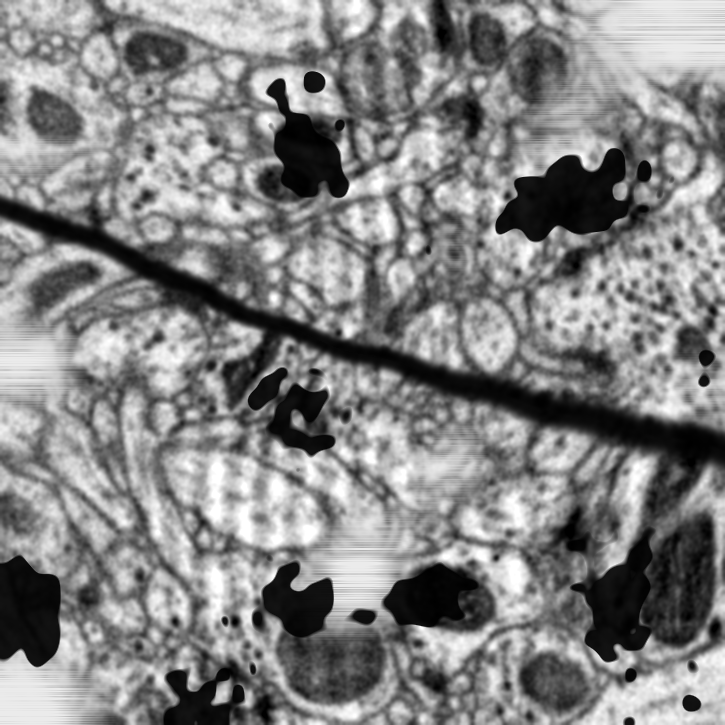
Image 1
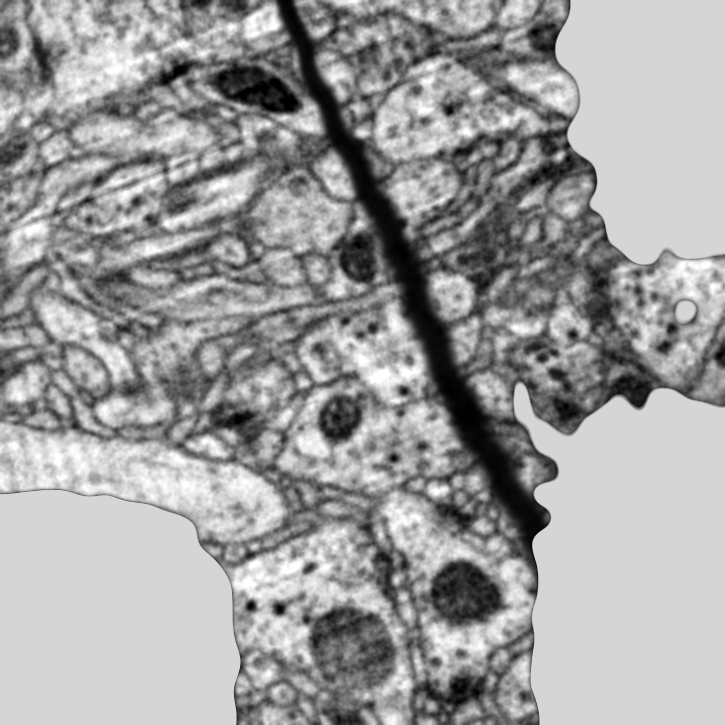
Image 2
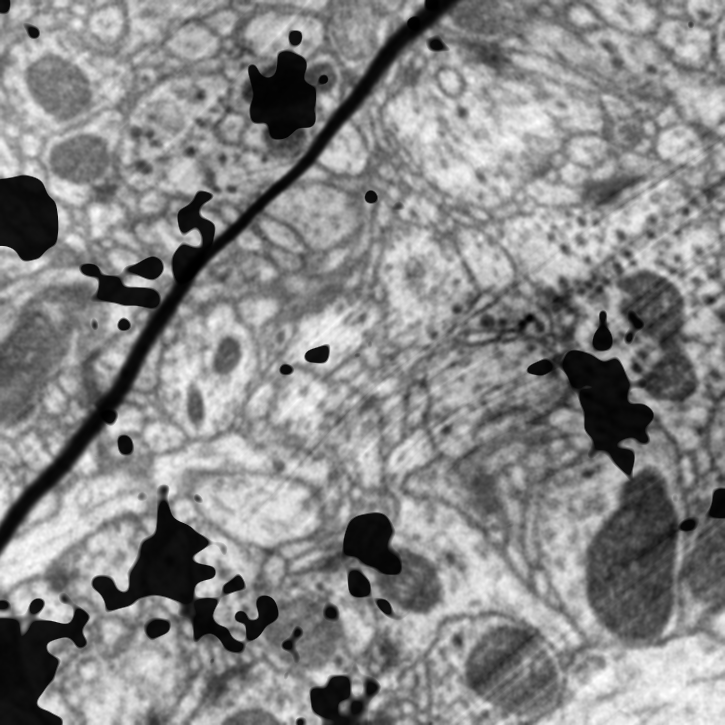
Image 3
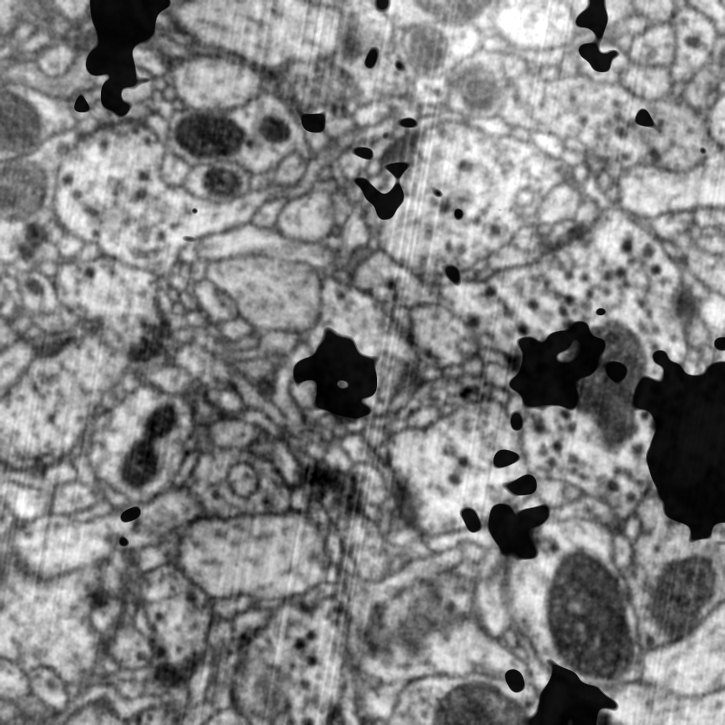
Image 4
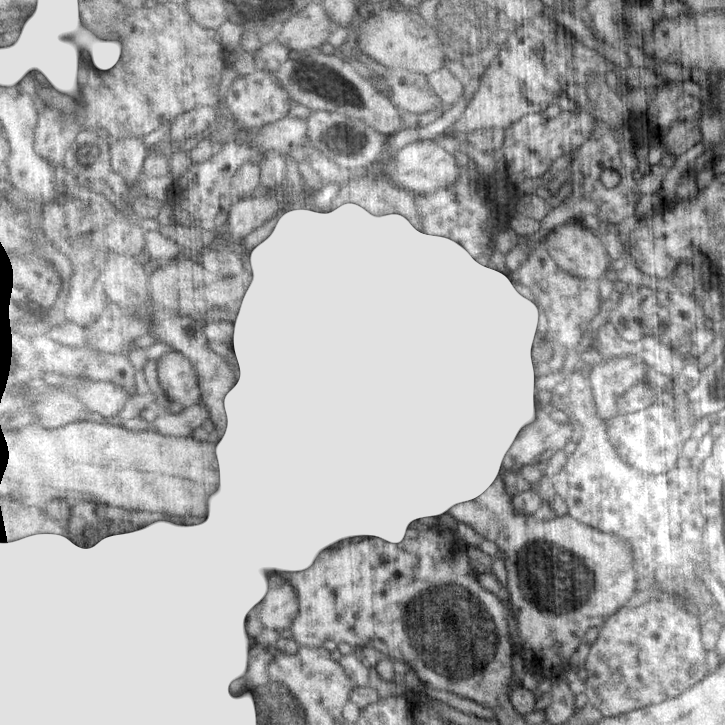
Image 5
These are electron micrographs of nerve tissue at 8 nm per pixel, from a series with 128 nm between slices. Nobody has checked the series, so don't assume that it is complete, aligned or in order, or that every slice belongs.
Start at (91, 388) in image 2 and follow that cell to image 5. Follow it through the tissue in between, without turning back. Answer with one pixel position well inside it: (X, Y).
(181, 383)

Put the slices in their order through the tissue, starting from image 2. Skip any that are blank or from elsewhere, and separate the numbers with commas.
2, 5, 1, 3, 4

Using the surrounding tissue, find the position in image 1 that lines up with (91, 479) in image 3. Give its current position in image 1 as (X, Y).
(89, 496)

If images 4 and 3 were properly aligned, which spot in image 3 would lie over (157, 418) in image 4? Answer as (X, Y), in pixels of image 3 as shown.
(215, 361)

